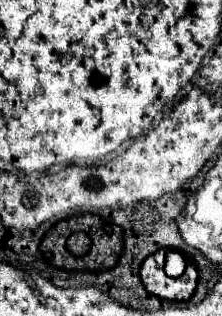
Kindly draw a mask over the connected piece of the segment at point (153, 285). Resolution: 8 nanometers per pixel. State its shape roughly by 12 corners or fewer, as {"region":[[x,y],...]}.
{"region":[[164,250],[144,260],[140,278],[150,294],[188,300],[198,282],[190,262],[182,276],[164,272]]}

